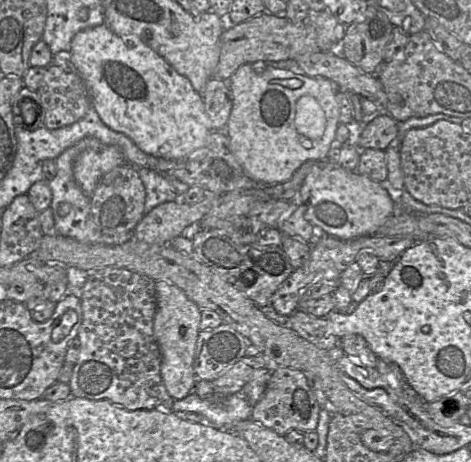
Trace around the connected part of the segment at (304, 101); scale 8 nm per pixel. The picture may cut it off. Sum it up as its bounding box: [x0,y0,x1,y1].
[224,64,339,185]

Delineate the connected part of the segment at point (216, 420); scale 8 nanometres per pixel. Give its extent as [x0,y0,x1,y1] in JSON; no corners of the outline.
[172,391,252,430]

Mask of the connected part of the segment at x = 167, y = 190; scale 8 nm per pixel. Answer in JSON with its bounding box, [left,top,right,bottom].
[136,167,177,215]

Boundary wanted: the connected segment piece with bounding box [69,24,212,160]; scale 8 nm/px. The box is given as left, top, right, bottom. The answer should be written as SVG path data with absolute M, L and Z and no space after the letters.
M106 24L87 28L79 31L72 39L70 48L71 60L77 69L77 73L83 79L90 94L91 105L97 111L102 122L116 132L123 133L130 138L144 153L165 160L176 160L190 156L196 150L205 146L207 136L212 132L211 122L205 112L202 94L194 90L191 82L186 77L176 72L162 57L150 49L136 35L117 35Z

